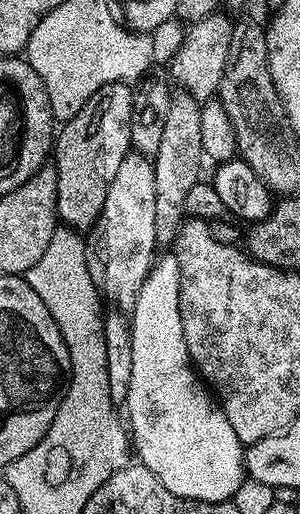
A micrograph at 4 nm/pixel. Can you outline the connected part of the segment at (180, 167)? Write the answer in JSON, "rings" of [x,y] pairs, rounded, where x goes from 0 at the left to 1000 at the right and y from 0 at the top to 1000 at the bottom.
{"rings":[[[617,183],[580,185],[563,198],[557,237],[543,243],[543,263],[530,292],[503,305],[517,331],[517,455],[527,477],[573,477],[590,465],[617,420],[617,395],[637,362],[673,348],[670,270],[663,268],[673,204]]]}

